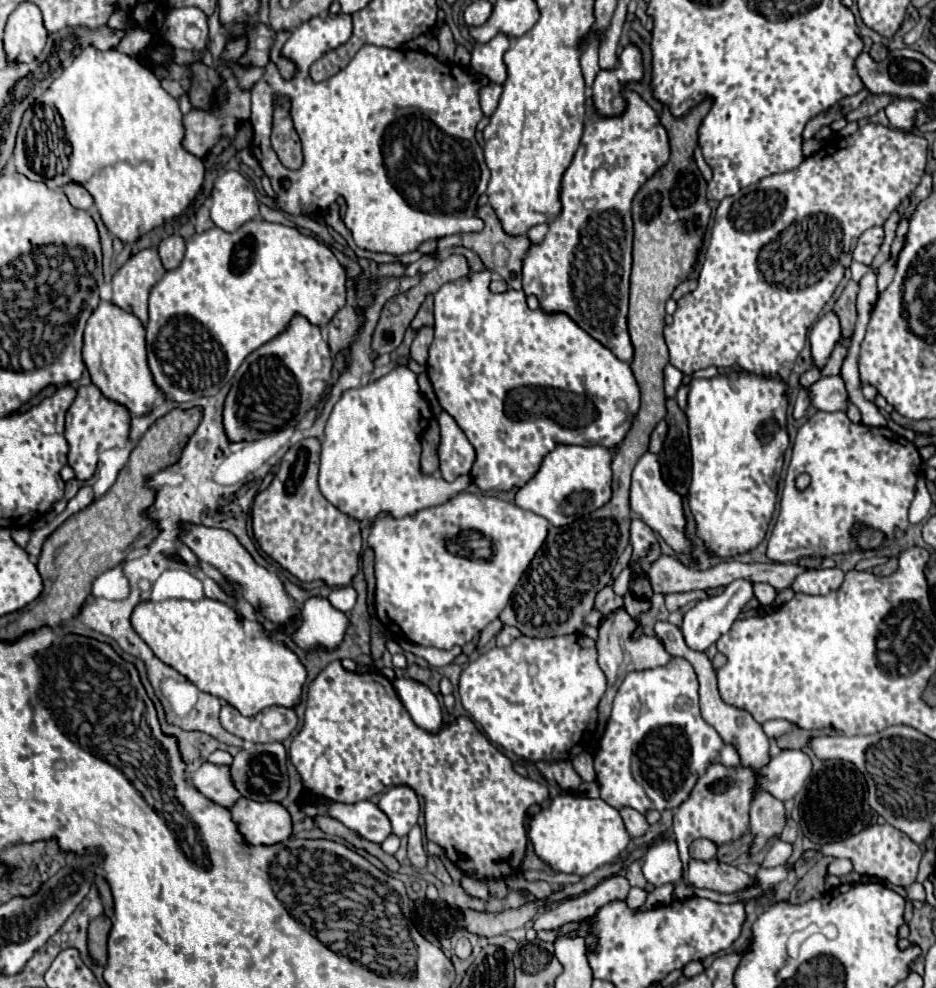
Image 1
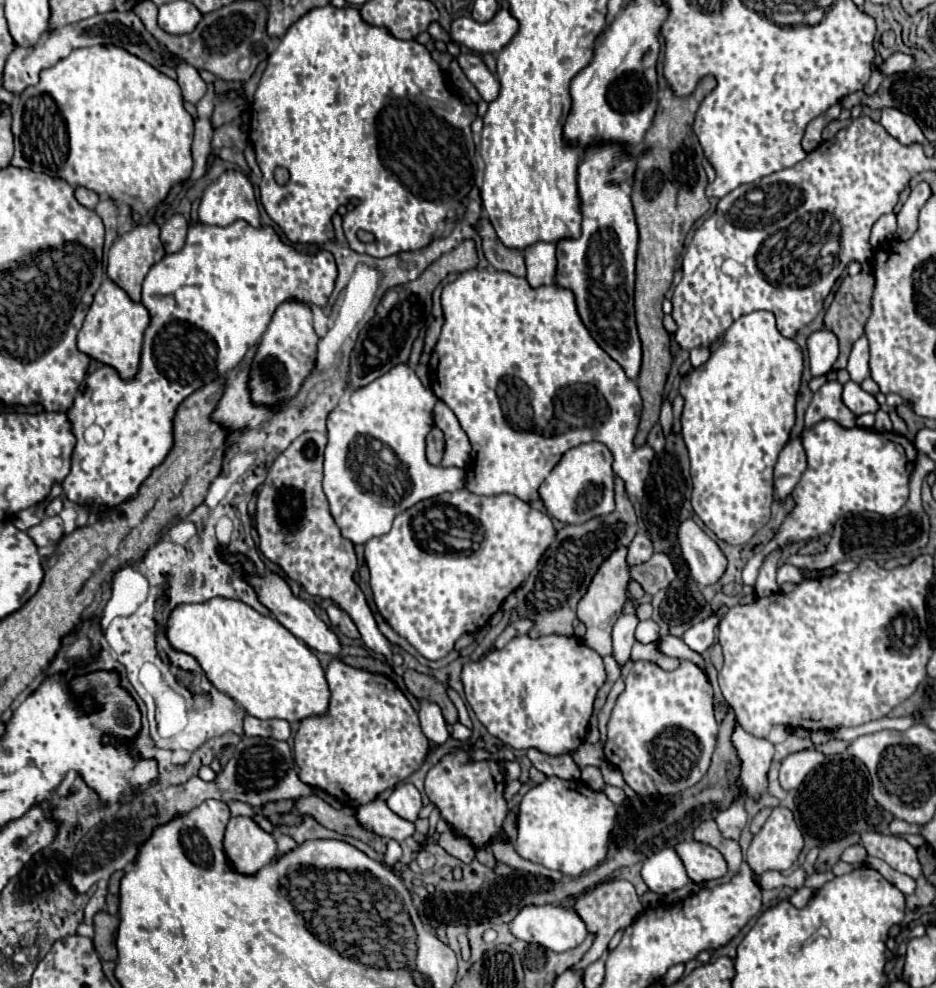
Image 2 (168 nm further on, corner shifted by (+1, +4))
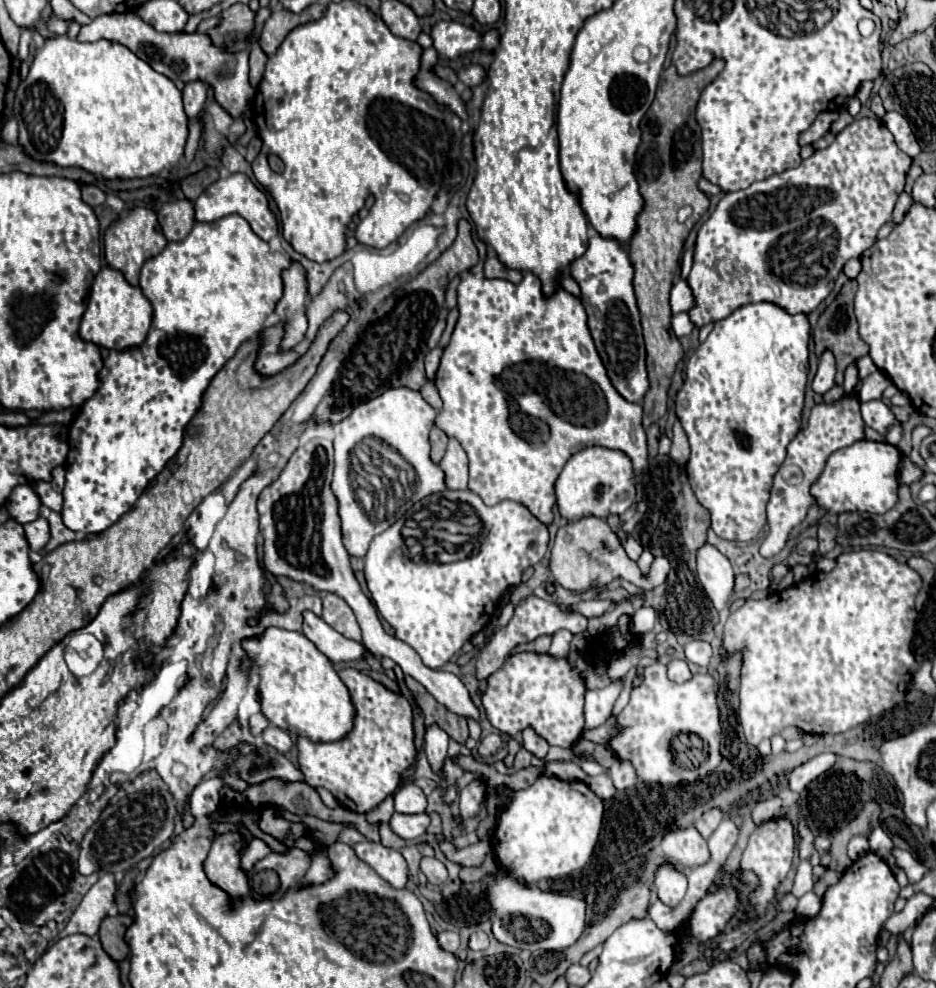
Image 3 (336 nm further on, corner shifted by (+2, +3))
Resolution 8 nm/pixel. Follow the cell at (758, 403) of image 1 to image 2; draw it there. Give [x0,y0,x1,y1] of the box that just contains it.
[679,310,803,544]

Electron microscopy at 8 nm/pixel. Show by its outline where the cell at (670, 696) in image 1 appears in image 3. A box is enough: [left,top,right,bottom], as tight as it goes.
[610,661,722,785]

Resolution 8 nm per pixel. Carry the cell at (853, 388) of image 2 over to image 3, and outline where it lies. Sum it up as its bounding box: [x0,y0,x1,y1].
[860,399,896,433]

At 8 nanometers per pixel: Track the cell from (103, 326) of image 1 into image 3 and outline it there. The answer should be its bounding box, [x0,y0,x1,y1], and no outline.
[78,267,152,351]

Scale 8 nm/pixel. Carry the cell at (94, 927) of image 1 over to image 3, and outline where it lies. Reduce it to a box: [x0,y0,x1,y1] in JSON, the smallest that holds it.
[98,915,132,961]

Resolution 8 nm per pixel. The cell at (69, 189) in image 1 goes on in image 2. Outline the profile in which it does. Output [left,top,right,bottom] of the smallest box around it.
[75,186,99,208]

